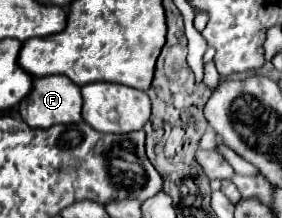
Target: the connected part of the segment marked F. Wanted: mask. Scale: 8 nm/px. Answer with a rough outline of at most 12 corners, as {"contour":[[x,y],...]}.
{"contour":[[36,77],[18,113],[30,127],[82,121],[80,87]]}

